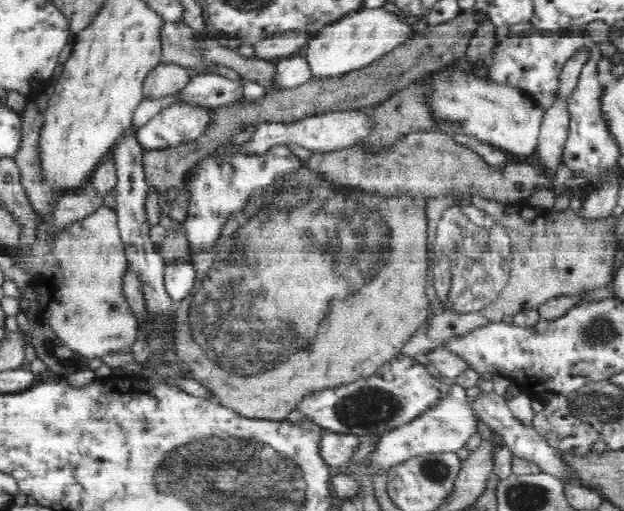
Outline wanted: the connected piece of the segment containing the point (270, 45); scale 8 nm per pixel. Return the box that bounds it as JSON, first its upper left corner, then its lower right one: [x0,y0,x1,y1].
[252,33,309,62]

